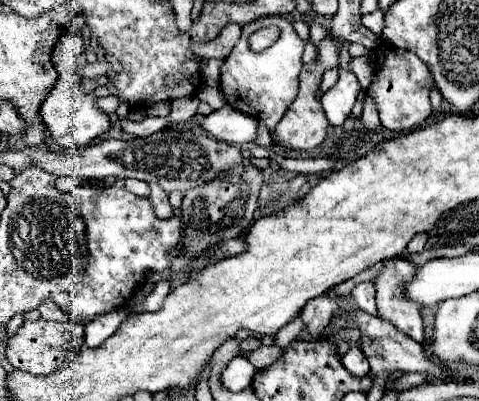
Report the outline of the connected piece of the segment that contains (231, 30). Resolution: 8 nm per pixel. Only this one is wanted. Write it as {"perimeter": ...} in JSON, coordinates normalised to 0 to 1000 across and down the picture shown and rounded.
{"perimeter":[[[476,57],[451,97],[409,112],[409,137],[418,147],[438,147],[438,142],[472,147],[497,97],[501,97],[501,62],[497,57]]]}

